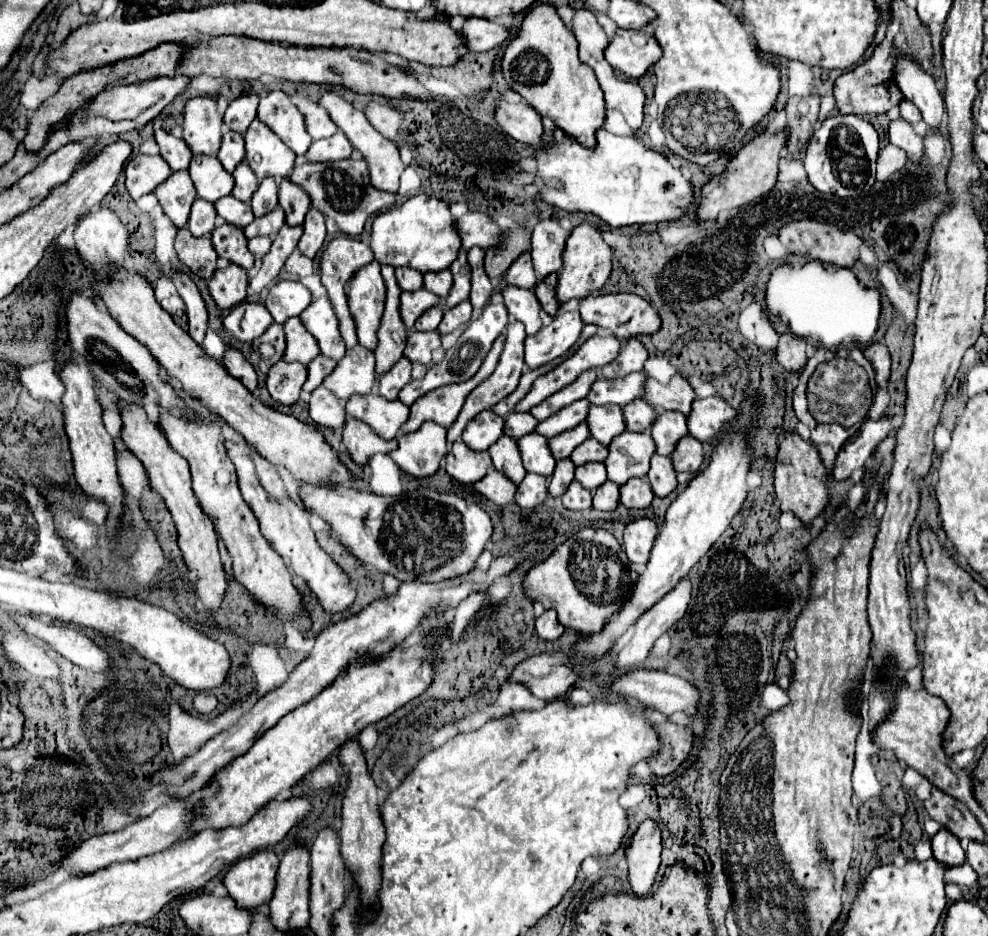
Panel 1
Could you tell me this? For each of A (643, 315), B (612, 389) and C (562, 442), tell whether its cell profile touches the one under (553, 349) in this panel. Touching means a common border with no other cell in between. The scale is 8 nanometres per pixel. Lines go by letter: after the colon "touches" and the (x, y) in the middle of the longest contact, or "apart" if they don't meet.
A: touches (581, 318)
B: apart
C: apart

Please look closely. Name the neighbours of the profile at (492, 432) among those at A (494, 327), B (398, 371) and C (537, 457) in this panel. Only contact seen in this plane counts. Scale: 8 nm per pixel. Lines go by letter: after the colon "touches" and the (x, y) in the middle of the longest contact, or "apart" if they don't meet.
A: apart
B: apart
C: apart

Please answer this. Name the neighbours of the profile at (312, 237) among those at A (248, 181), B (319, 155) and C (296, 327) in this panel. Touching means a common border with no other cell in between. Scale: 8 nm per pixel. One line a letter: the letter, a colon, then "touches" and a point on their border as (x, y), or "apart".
A: apart
B: apart
C: apart

